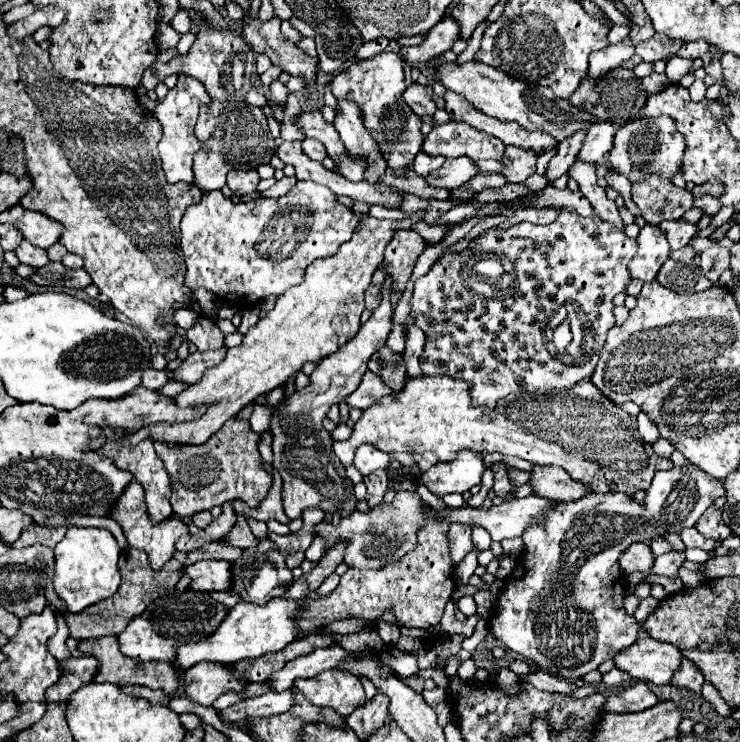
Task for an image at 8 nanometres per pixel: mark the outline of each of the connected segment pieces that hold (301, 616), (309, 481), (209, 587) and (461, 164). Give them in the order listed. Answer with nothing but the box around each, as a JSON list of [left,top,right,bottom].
[[292,519,454,635],[270,279,394,519],[180,561,230,591],[424,157,478,189]]

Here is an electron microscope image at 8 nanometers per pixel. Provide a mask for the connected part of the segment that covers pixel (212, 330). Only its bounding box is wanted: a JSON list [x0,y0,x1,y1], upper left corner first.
[186,317,224,351]

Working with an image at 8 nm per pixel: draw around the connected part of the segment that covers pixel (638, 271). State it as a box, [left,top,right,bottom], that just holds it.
[628,225,670,281]

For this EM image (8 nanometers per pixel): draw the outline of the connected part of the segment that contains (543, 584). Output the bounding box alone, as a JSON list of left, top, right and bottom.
[488,465,724,681]

